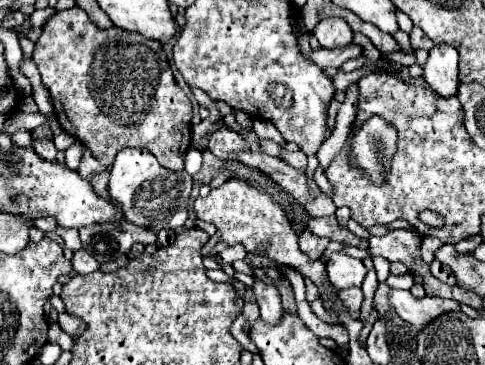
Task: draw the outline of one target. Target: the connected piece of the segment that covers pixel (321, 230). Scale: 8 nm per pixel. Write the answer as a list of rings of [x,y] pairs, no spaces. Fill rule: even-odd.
[[[312,216],[312,218],[308,220],[306,228],[308,228],[312,234],[316,234],[316,236],[326,236],[326,238],[330,238],[330,240],[348,242],[350,246],[362,246],[362,248],[368,246],[366,240],[360,240],[360,238],[356,238],[354,234],[350,234],[348,230],[340,228],[336,216],[322,216],[322,218],[314,218],[314,216]]]

